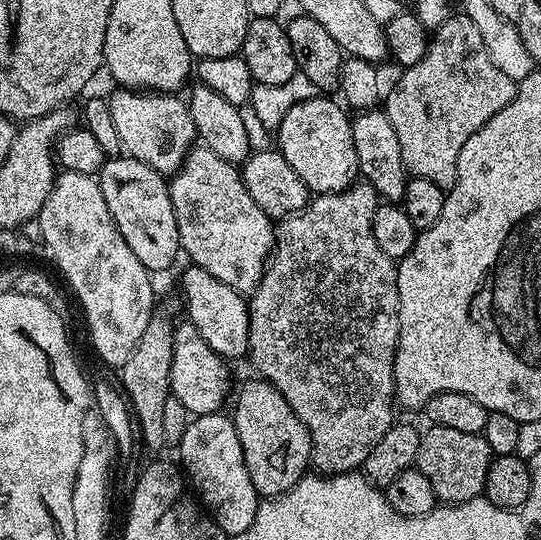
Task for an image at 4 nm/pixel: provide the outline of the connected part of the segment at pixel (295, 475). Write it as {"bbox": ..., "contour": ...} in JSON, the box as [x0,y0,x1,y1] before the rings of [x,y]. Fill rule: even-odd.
{"bbox":[233,376,311,499],"contour":[[[258,376],[252,379],[252,382],[240,388],[239,395],[238,390],[234,395],[233,421],[241,440],[241,452],[245,452],[245,468],[249,468],[253,488],[264,499],[276,498],[296,486],[308,473],[311,466],[311,441],[305,424],[297,420],[285,396],[281,396],[281,392],[277,392],[271,382],[264,382]]]}

